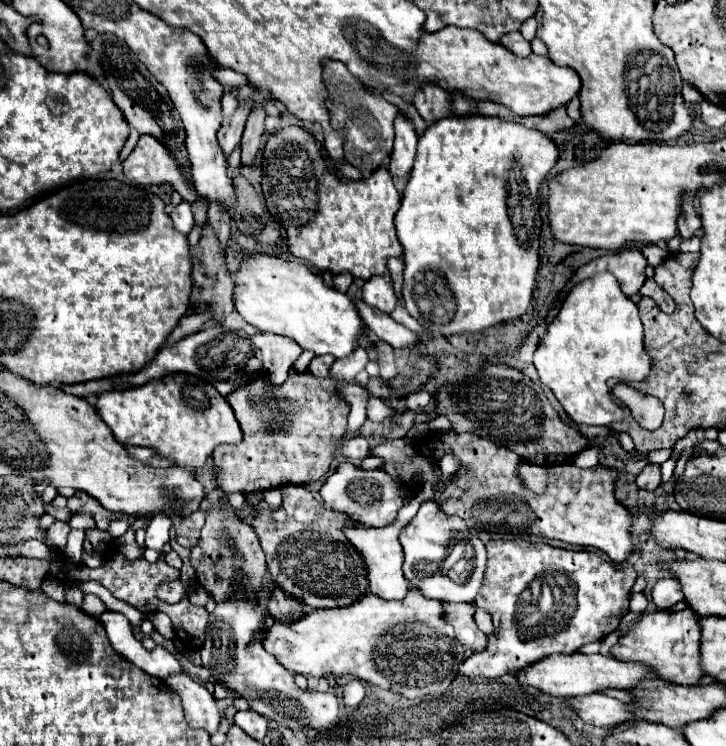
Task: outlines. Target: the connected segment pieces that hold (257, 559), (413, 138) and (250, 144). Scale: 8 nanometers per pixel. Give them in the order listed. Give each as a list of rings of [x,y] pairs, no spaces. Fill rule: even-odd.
[[[224,497],[224,501],[220,505],[214,505],[208,513],[206,513],[206,525],[202,529],[202,539],[200,543],[192,549],[192,567],[196,569],[196,577],[198,583],[214,595],[216,603],[228,599],[228,597],[236,597],[236,599],[258,599],[258,591],[264,585],[264,577],[266,577],[266,559],[264,559],[264,551],[260,547],[260,539],[256,535],[256,531],[252,531],[252,527],[248,527],[238,511],[228,503],[228,497]],[[222,531],[228,531],[234,541],[236,541],[236,549],[240,551],[242,559],[234,559],[232,551],[228,547],[224,547],[218,539],[218,535]]]
[[[400,113],[400,119],[396,119],[396,139],[390,157],[392,175],[406,177],[412,171],[412,163],[416,157],[416,143],[418,135],[414,131],[412,121],[404,113]]]
[[[256,105],[246,121],[246,129],[242,135],[242,165],[250,165],[260,149],[262,135],[264,135],[264,119],[266,119],[264,107]]]

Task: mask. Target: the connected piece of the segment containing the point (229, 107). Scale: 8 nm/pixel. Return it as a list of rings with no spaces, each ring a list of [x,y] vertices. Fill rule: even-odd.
[[[226,90],[226,95],[224,95],[224,116],[232,116],[236,111],[236,105],[238,105],[238,100],[236,93],[231,90]]]

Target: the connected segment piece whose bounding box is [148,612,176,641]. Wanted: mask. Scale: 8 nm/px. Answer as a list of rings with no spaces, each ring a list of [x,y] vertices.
[[[162,612],[151,613],[148,615],[148,619],[152,622],[154,629],[165,639],[172,641],[176,638],[170,618],[166,614]]]

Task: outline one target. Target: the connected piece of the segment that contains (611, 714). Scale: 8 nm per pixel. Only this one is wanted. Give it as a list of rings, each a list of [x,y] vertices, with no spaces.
[[[604,693],[570,697],[566,701],[568,701],[568,705],[574,707],[576,715],[580,715],[580,719],[584,719],[584,723],[590,723],[590,725],[596,725],[596,727],[612,729],[612,727],[616,727],[624,721],[636,719],[630,705],[626,705],[618,699],[612,699]]]

